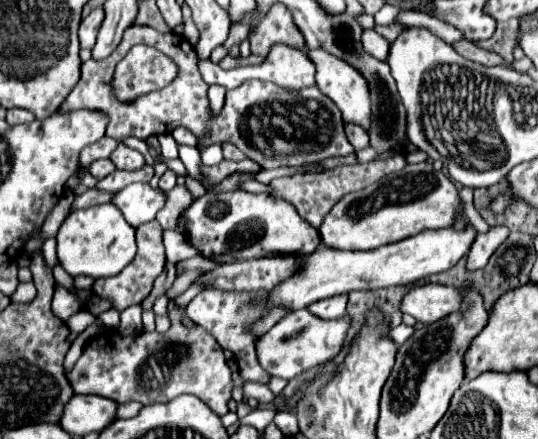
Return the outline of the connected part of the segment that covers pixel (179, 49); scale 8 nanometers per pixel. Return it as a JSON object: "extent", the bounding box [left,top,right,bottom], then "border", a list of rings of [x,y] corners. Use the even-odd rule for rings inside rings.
{"extent":[60,24,354,170],"border":[[[134,24],[124,32],[122,42],[108,58],[98,62],[88,60],[82,64],[82,78],[64,100],[60,110],[94,108],[106,112],[110,116],[106,136],[116,140],[122,140],[124,136],[136,136],[140,140],[146,140],[152,134],[168,134],[174,128],[184,126],[198,138],[200,150],[210,144],[220,144],[228,140],[236,148],[240,148],[250,160],[258,162],[264,170],[280,166],[304,166],[322,162],[326,158],[350,156],[354,152],[352,144],[346,140],[340,110],[316,86],[308,88],[308,96],[304,96],[306,92],[290,92],[272,82],[246,80],[244,84],[240,84],[240,88],[228,92],[228,100],[224,102],[224,108],[218,116],[214,116],[209,108],[208,88],[198,72],[194,46],[184,36],[162,34],[154,28]],[[134,44],[148,44],[158,48],[176,62],[180,72],[176,80],[166,86],[166,92],[150,92],[148,96],[138,96],[128,104],[120,104],[120,100],[116,102],[112,96],[112,72]]]}

